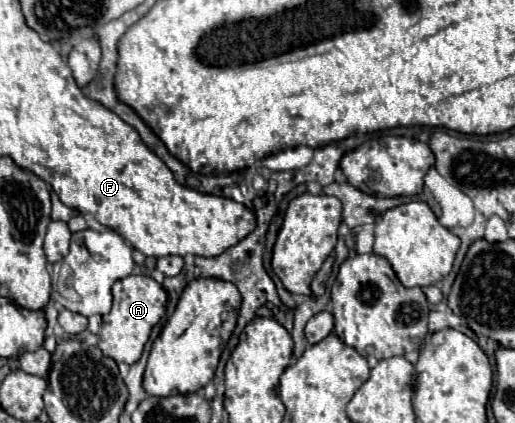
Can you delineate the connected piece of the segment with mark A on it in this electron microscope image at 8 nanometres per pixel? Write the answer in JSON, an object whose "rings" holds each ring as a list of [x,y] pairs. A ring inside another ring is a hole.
{"rings":[[[131,274],[127,278],[117,280],[113,284],[113,308],[109,314],[103,316],[103,324],[97,332],[99,350],[105,356],[111,356],[115,362],[135,364],[143,354],[151,328],[165,314],[165,302],[167,302],[167,292],[151,276]]]}

